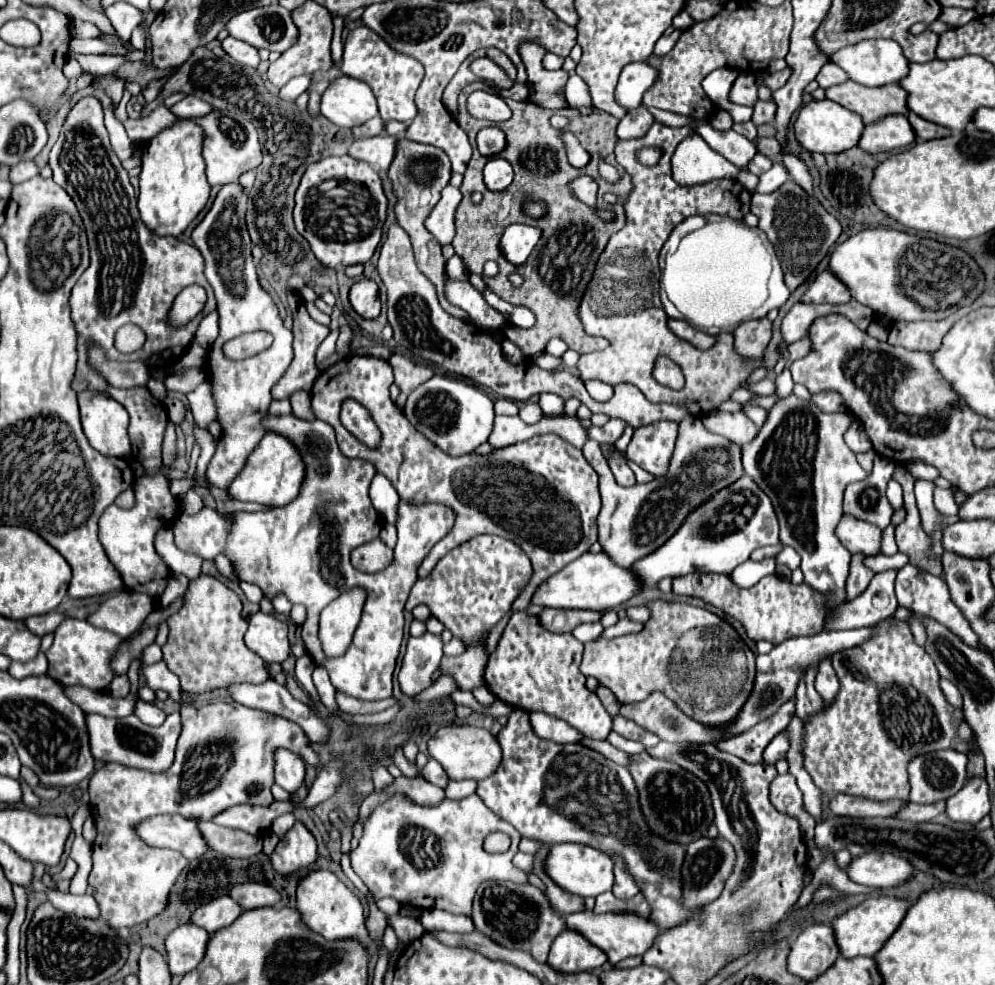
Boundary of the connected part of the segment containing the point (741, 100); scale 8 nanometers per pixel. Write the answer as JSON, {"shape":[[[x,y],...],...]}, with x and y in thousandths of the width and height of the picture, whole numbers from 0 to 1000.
{"shape":[[[756,74],[742,76],[742,80],[738,82],[738,86],[734,90],[734,103],[742,105],[742,107],[752,107],[752,109],[756,109],[762,103],[762,92],[760,92]]]}

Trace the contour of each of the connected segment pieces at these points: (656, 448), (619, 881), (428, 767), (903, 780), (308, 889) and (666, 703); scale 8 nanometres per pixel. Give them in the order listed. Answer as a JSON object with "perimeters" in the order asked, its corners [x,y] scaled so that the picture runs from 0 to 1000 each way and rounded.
{"perimeters":[[[[663,427],[651,434],[641,434],[630,455],[630,464],[658,484],[666,484],[669,482],[669,474],[673,474],[679,444],[681,429],[677,427]]],[[[625,874],[617,876],[617,898],[615,906],[622,913],[631,914],[631,911],[636,911],[641,907],[639,896],[635,894],[635,890],[625,882]]],[[[432,771],[432,773],[426,777],[426,781],[424,781],[424,789],[426,789],[428,793],[432,793],[432,795],[444,799],[444,801],[446,801],[448,795],[450,795],[450,789],[448,789],[444,777],[442,777],[440,773],[436,773],[436,771]]],[[[890,630],[882,632],[882,643],[878,649],[862,655],[862,657],[856,657],[856,659],[848,659],[848,661],[842,661],[836,665],[836,675],[842,683],[842,689],[844,689],[844,704],[838,712],[836,718],[830,716],[830,720],[824,724],[824,726],[818,726],[812,734],[810,734],[810,758],[808,758],[808,779],[810,783],[816,787],[818,795],[830,805],[830,807],[838,807],[838,805],[852,805],[852,807],[864,807],[864,809],[870,809],[870,811],[878,811],[878,813],[890,813],[890,811],[913,811],[913,787],[911,787],[911,775],[925,766],[925,764],[933,764],[933,762],[941,762],[941,760],[959,760],[959,762],[967,762],[971,764],[975,758],[973,754],[979,750],[979,744],[977,740],[973,738],[973,734],[969,732],[967,728],[967,722],[965,720],[959,720],[957,716],[951,714],[949,710],[949,704],[943,695],[943,679],[937,671],[937,667],[921,655],[915,639],[913,639],[913,632],[903,632],[901,637],[894,637]]],[[[318,884],[312,886],[310,890],[302,892],[299,905],[297,905],[297,917],[299,925],[304,929],[304,935],[330,955],[344,955],[344,953],[358,953],[364,955],[368,963],[376,959],[370,941],[368,941],[368,931],[366,931],[366,921],[362,913],[332,884]]],[[[655,704],[651,710],[643,714],[625,716],[623,724],[631,730],[637,730],[647,740],[659,744],[663,750],[681,754],[681,752],[695,752],[695,754],[714,754],[726,750],[726,742],[712,740],[702,732],[689,728],[669,706]]]]}

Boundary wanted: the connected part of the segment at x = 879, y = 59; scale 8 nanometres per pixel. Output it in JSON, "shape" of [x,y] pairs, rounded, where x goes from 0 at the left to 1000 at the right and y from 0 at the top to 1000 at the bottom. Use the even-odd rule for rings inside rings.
{"shape":[[[870,40],[870,42],[858,44],[854,48],[840,52],[838,56],[834,56],[834,62],[838,62],[842,68],[846,68],[856,82],[870,86],[870,88],[903,84],[907,78],[913,76],[913,60],[909,58],[907,48],[894,40]]]}

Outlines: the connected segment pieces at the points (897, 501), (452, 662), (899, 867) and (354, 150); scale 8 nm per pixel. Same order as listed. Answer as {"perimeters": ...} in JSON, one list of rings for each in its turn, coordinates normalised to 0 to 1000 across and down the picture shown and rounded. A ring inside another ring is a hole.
{"perimeters":[[[[894,486],[894,488],[892,488],[890,505],[892,505],[892,509],[896,511],[896,515],[898,515],[898,517],[907,515],[907,494],[905,494],[903,490],[898,490],[898,486]]],[[[488,651],[484,655],[476,655],[476,659],[468,659],[458,669],[444,669],[442,677],[446,685],[454,685],[464,702],[474,702],[478,697],[486,697],[486,681],[490,671]]],[[[868,866],[866,870],[856,870],[850,880],[852,890],[864,898],[876,898],[884,903],[901,901],[915,892],[919,880],[896,866]]],[[[378,137],[372,141],[358,141],[352,147],[350,157],[372,165],[376,172],[390,172],[394,161],[396,161],[396,151],[398,151],[398,139],[392,137]]]]}

